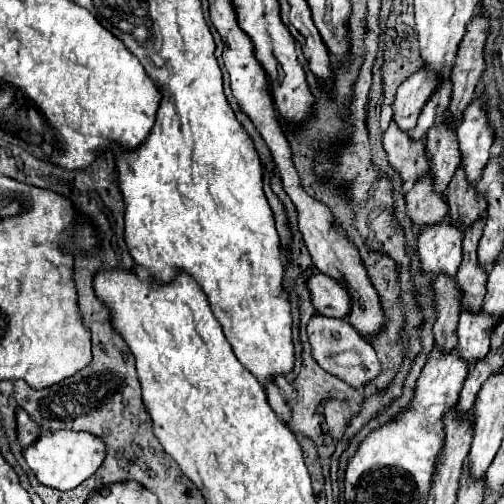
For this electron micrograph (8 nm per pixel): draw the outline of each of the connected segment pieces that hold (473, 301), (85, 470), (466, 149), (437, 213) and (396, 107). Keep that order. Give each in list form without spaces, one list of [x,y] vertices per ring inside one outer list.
[[[479,220],[465,230],[463,262],[455,276],[455,282],[459,284],[459,290],[461,290],[461,308],[467,308],[469,312],[481,310],[481,302],[487,292],[485,290],[487,272],[477,262],[477,242],[481,238],[483,226],[485,226],[485,220]]]
[[[73,430],[45,432],[23,450],[23,458],[41,484],[57,490],[71,490],[89,476],[93,476],[95,470],[101,466],[105,458],[105,444],[101,438],[89,432],[73,432]]]
[[[481,98],[467,106],[463,124],[457,128],[457,140],[467,182],[475,184],[489,160],[489,148],[493,144],[493,132],[489,130],[487,116],[481,110]]]
[[[431,178],[419,180],[409,194],[405,196],[407,216],[415,228],[425,228],[431,224],[439,224],[447,216],[447,202],[441,194],[433,192]]]
[[[421,68],[397,88],[391,108],[393,120],[399,124],[399,128],[403,128],[403,132],[411,132],[411,128],[415,128],[417,116],[431,92],[435,92],[437,84],[437,78],[429,74],[425,68]]]

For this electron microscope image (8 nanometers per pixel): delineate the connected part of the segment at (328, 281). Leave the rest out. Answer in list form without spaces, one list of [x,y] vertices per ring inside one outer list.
[[[321,272],[313,274],[307,280],[307,290],[309,290],[311,302],[319,314],[343,318],[349,312],[349,302],[351,302],[349,294],[333,278],[329,278]]]

